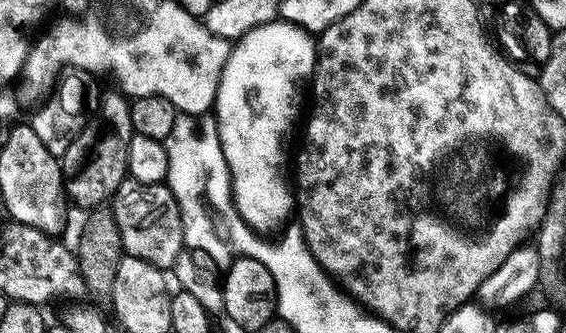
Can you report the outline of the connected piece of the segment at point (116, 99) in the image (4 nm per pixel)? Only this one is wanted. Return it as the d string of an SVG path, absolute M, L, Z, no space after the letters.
M119 90L104 92L93 120L85 119L82 127L73 135L70 146L59 157L60 174L64 177L64 194L83 210L91 210L116 195L118 186L128 176L128 146L134 135L130 122L132 109L129 97Z

